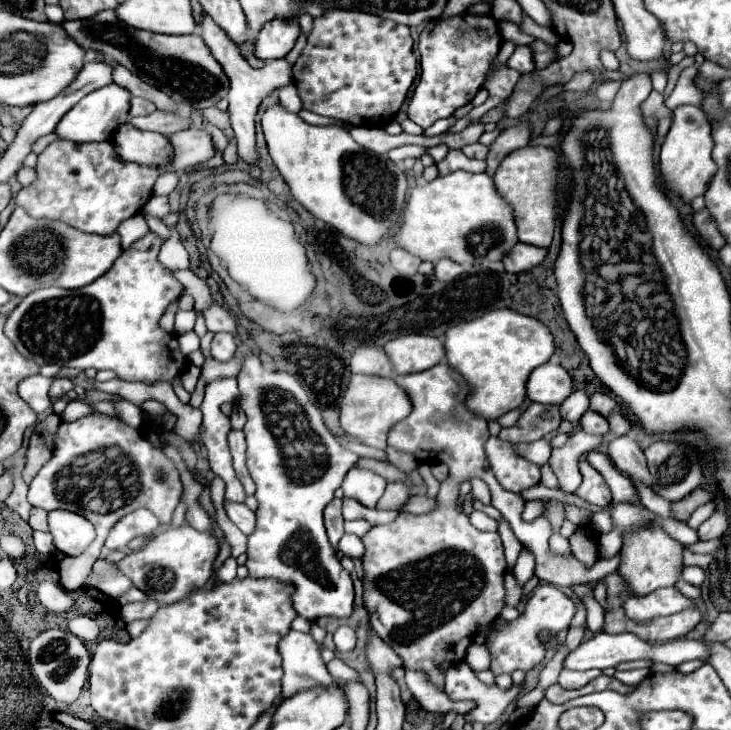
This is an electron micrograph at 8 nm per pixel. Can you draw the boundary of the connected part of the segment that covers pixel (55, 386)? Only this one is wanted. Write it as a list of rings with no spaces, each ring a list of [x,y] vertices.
[[[55,378],[53,384],[51,384],[51,390],[49,390],[49,396],[51,398],[61,398],[65,396],[65,392],[69,392],[73,388],[73,382],[69,378]]]

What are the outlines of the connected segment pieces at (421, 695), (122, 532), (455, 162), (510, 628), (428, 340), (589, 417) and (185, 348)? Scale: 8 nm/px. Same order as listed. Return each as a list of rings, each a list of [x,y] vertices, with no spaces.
[[[405,670],[405,682],[411,690],[411,694],[419,700],[419,704],[427,710],[427,712],[449,712],[455,710],[459,714],[465,714],[469,710],[473,710],[477,704],[474,701],[453,701],[447,698],[445,692],[441,692],[439,688],[435,688],[427,676],[419,670]]]
[[[147,508],[135,510],[129,516],[123,516],[109,532],[105,548],[119,550],[125,548],[137,536],[151,536],[159,528],[159,520]]]
[[[449,150],[447,158],[437,164],[439,174],[451,174],[455,170],[465,170],[465,172],[485,172],[485,162],[483,160],[471,160],[467,158],[461,150]]]
[[[553,584],[537,586],[535,592],[525,602],[525,612],[517,620],[507,622],[499,628],[493,628],[485,636],[485,646],[491,654],[489,670],[495,676],[513,674],[515,670],[523,670],[523,672],[533,670],[545,658],[543,644],[539,642],[539,632],[547,630],[549,634],[557,634],[561,630],[567,630],[571,624],[571,618],[575,616],[575,610],[577,608],[575,608],[573,600],[569,596],[565,596],[557,586],[553,586]]]
[[[423,334],[397,336],[385,344],[385,352],[393,360],[395,374],[423,372],[445,360],[443,340]]]
[[[587,410],[583,416],[581,416],[581,430],[583,432],[589,432],[589,434],[595,434],[595,436],[605,436],[609,432],[609,424],[603,416],[597,416],[597,412],[593,410]]]
[[[195,330],[185,332],[185,334],[179,334],[177,340],[179,340],[179,350],[181,350],[185,356],[191,354],[191,352],[195,352],[195,350],[199,350],[199,336],[195,334]]]

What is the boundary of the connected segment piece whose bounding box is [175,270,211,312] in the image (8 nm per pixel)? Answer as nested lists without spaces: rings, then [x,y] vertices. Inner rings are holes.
[[[179,270],[179,272],[175,272],[175,278],[181,280],[181,284],[185,286],[185,292],[189,296],[193,296],[195,310],[203,312],[205,304],[209,304],[209,298],[211,298],[207,282],[203,278],[199,278],[197,274],[193,274],[191,270]]]

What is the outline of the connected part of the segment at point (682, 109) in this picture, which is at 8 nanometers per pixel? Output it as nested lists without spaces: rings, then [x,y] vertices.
[[[679,106],[673,110],[673,124],[661,146],[661,172],[667,186],[681,194],[685,202],[691,202],[695,196],[701,196],[709,186],[709,180],[715,176],[715,162],[711,158],[713,138],[711,126],[705,112],[699,106]]]

